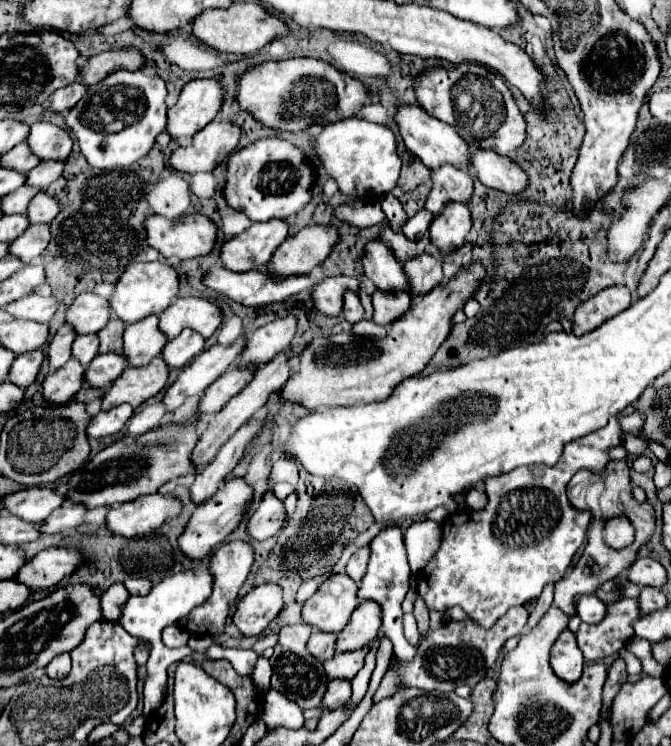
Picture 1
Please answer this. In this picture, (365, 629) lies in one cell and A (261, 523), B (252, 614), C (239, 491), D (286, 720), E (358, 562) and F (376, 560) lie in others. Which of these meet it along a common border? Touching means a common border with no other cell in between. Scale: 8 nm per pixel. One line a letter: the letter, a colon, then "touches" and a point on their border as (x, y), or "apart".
A: apart
B: apart
C: apart
D: apart
E: apart
F: touches (377, 605)

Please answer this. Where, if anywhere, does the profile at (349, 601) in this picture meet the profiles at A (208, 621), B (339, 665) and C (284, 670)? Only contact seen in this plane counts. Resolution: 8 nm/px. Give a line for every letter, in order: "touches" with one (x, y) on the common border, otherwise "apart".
A: apart
B: apart
C: touches (307, 623)

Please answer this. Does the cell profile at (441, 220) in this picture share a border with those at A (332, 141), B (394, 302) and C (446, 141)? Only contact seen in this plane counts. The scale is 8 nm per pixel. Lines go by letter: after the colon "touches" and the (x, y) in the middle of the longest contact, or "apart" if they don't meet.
A: apart
B: apart
C: apart

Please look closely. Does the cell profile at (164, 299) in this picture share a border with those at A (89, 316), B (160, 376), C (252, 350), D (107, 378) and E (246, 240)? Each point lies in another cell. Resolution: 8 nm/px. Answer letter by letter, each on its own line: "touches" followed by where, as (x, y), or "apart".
A: touches (109, 307)
B: apart
C: apart
D: apart
E: apart

